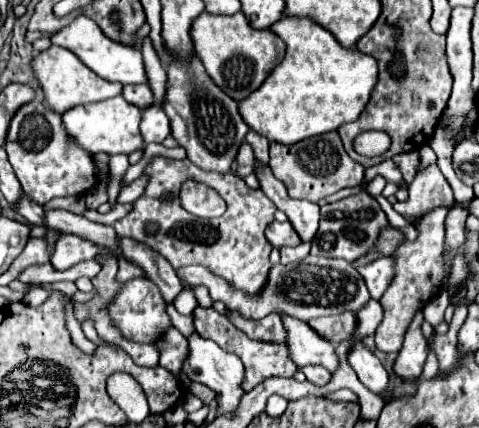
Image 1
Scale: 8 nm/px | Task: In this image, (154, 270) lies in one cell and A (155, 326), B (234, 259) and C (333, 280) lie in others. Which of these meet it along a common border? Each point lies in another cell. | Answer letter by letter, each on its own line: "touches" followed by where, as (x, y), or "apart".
A: touches (158, 288)
B: touches (149, 245)
C: touches (177, 274)

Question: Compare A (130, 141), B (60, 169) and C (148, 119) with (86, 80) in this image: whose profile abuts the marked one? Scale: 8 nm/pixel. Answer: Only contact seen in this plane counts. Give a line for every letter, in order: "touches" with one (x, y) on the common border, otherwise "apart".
A: touches (90, 102)
B: touches (49, 106)
C: apart

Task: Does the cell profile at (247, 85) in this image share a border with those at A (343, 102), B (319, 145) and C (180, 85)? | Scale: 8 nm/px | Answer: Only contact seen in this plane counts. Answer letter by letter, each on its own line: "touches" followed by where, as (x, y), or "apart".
A: touches (276, 65)
B: apart
C: touches (212, 77)

